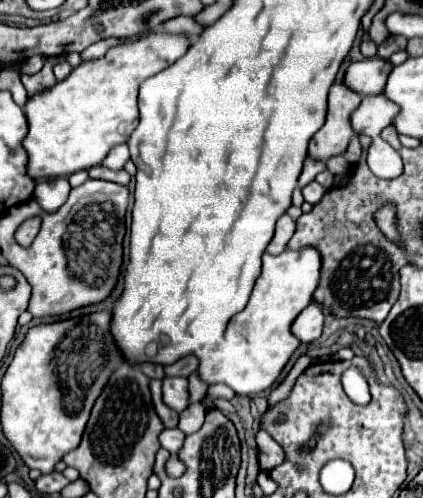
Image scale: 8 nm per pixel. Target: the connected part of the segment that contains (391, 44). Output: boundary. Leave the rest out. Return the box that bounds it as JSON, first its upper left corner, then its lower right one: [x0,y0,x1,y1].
[377,35,407,59]

